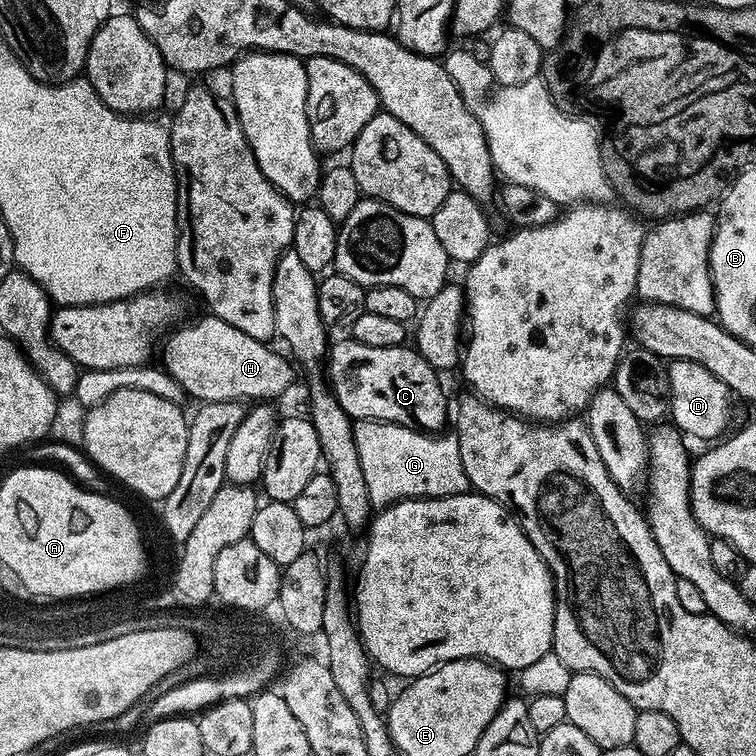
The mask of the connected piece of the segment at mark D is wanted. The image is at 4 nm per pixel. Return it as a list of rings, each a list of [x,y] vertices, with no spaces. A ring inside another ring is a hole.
[[[689,360],[671,361],[666,368],[666,392],[672,395],[668,400],[672,407],[671,423],[685,437],[693,436],[696,440],[716,442],[729,431],[728,419],[732,416],[733,397],[728,387],[718,378],[714,378],[714,374],[706,370],[706,366],[698,366],[698,362]]]

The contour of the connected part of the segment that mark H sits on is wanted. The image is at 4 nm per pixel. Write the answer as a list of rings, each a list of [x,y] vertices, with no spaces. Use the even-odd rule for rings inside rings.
[[[204,314],[193,324],[183,324],[173,327],[163,341],[162,367],[182,386],[185,397],[193,396],[196,402],[205,404],[235,400],[272,402],[291,386],[293,361],[287,355],[279,356],[265,341],[250,338],[238,326],[230,326],[230,322],[222,322],[222,318],[211,314]]]

